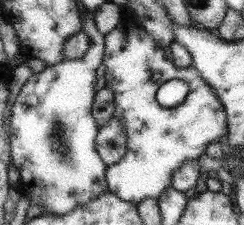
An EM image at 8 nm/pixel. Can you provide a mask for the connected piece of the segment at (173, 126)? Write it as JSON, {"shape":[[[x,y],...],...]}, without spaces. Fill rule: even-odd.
{"shape":[[[133,18],[125,20],[125,24],[106,33],[106,54],[104,65],[105,85],[114,90],[114,116],[124,124],[128,153],[117,164],[107,166],[107,191],[114,193],[128,203],[139,205],[146,198],[158,199],[172,185],[172,173],[180,170],[184,162],[199,160],[202,153],[212,143],[219,142],[221,137],[228,134],[228,115],[224,105],[206,83],[203,76],[194,66],[176,67],[169,47],[160,47],[152,35],[141,27]],[[171,79],[181,79],[188,84],[188,95],[184,103],[172,108],[163,108],[156,101],[158,88]]]}

